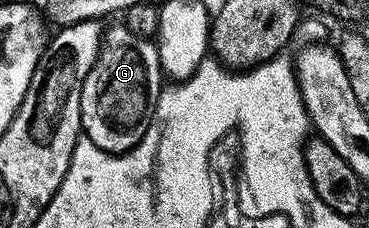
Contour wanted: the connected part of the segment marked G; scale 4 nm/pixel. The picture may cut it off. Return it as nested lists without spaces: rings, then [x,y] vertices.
[[[117,26],[103,33],[100,53],[86,74],[80,103],[80,126],[83,135],[98,150],[128,152],[152,125],[152,115],[162,91],[160,55],[152,40],[134,34],[129,28]]]

